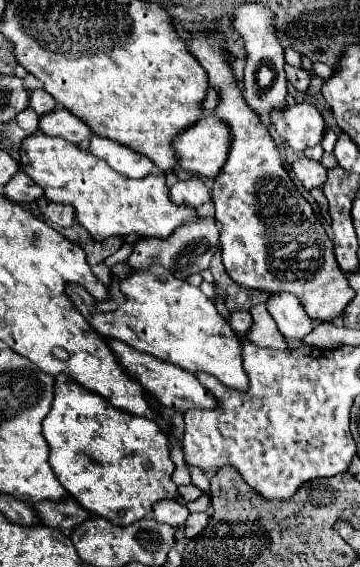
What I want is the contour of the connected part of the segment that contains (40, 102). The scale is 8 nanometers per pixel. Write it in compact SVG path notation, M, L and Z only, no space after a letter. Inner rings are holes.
M31 90L31 92L29 92L29 106L31 106L39 116L43 116L43 114L51 112L51 110L57 106L57 102L55 102L53 96L47 94L45 90Z

